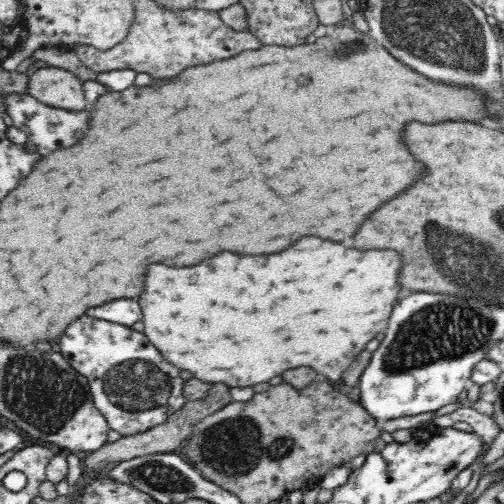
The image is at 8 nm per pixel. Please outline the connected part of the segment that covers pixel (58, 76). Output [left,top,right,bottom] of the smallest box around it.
[28,66,89,111]

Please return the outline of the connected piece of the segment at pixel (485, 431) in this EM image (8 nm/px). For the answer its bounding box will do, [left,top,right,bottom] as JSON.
[432,406,501,461]

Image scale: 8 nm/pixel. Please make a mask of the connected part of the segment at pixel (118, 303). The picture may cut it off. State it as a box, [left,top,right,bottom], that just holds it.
[86,298,142,326]

